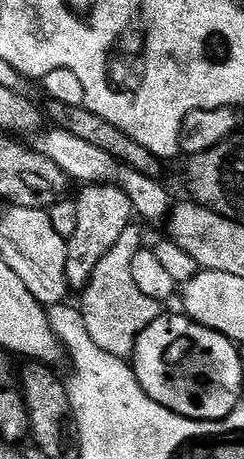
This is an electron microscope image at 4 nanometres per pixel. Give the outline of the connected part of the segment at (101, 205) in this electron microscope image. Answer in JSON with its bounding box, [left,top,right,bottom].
[65,184,136,292]

